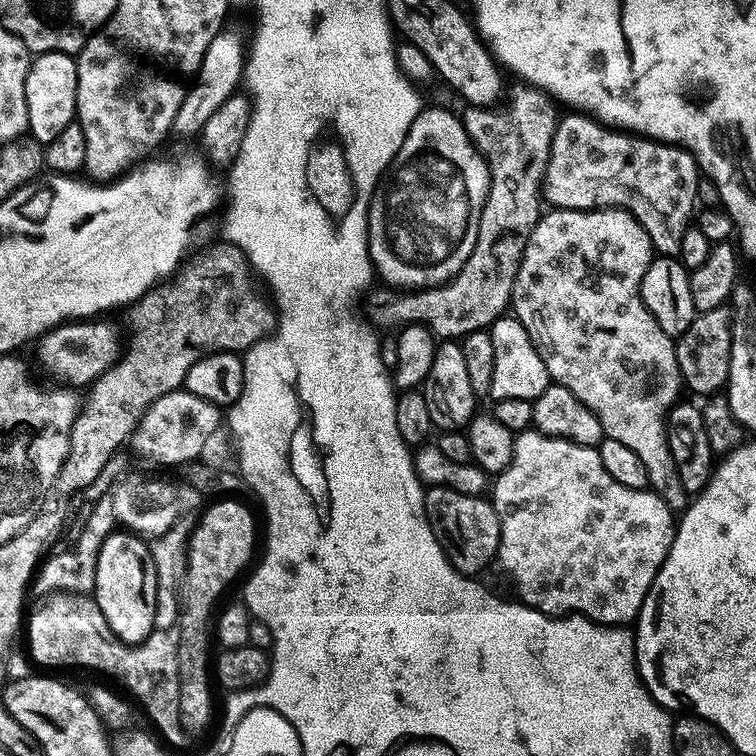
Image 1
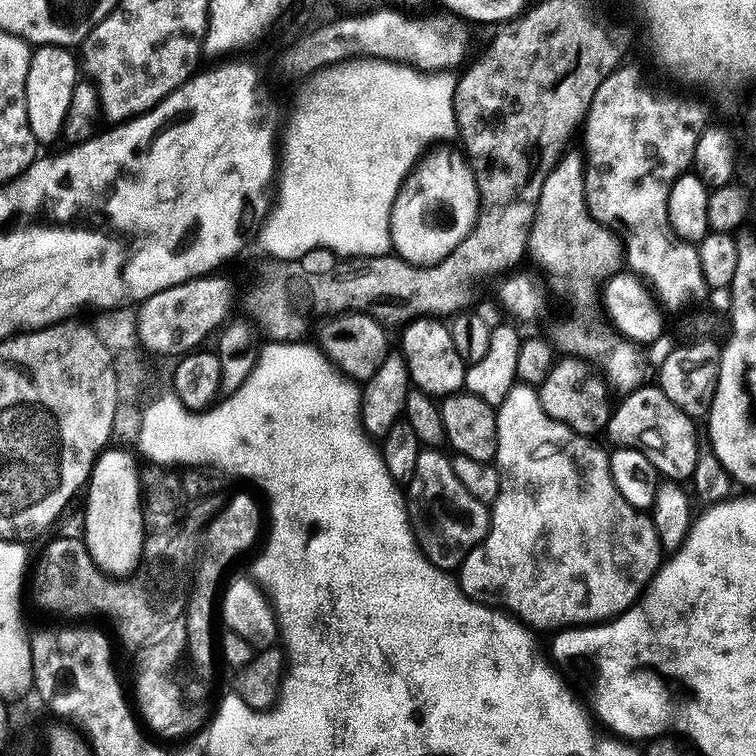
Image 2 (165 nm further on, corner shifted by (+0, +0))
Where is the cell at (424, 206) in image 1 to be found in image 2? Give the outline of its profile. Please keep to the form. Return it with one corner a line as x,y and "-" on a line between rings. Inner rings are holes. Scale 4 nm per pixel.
434,146
416,160
408,176
405,177
396,197
388,218
388,229
392,239
391,251
401,256
406,262
427,266
442,262
457,246
463,242
474,225
476,215
480,212
480,191
476,185
476,175
472,173
463,151
456,152
452,146

